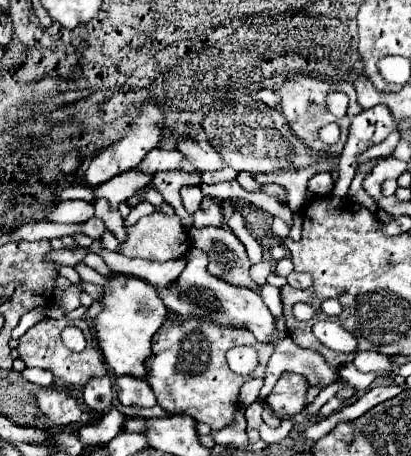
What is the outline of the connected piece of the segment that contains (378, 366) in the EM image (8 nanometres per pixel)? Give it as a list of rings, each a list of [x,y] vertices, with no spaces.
[[[373,351],[358,352],[353,364],[363,373],[391,371],[392,361],[385,355]]]

